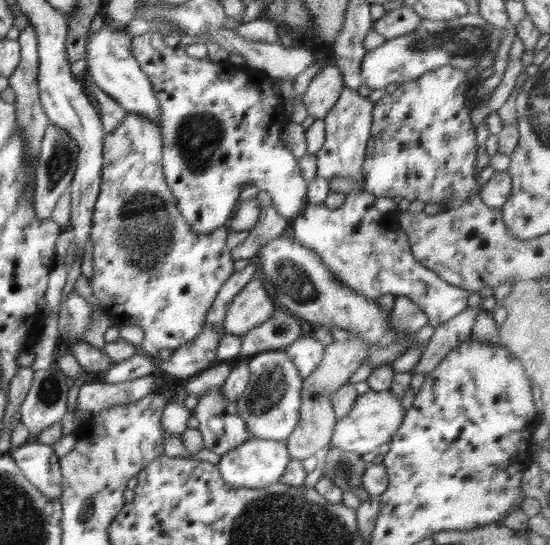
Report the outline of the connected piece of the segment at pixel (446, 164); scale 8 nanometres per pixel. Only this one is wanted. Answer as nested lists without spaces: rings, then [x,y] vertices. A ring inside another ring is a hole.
[[[442,66],[427,71],[419,78],[399,84],[396,91],[386,93],[373,102],[372,129],[366,143],[366,159],[362,163],[362,184],[364,191],[378,197],[394,198],[401,195],[413,202],[417,199],[424,203],[438,203],[441,210],[456,209],[474,197],[480,187],[476,168],[476,126],[471,122],[471,111],[466,105],[466,72],[463,69]]]

